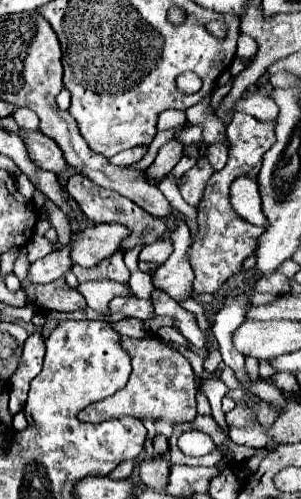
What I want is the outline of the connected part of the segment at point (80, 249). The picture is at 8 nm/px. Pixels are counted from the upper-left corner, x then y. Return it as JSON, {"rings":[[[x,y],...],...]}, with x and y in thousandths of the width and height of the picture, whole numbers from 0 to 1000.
{"rings":[[[392,447],[365,451],[292,451],[286,459],[259,463],[239,479],[233,515],[246,527],[272,535],[326,531],[339,519],[365,515],[392,503],[392,487],[425,471],[419,455]]]}

